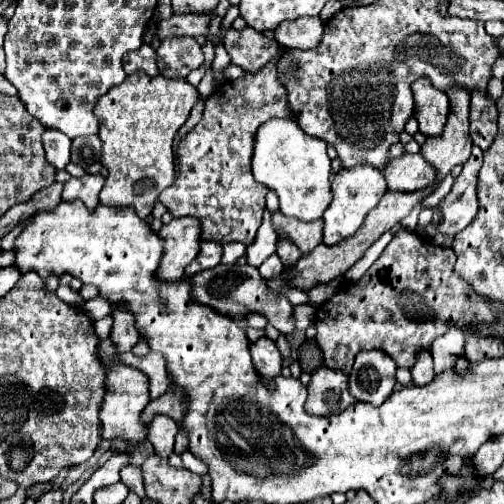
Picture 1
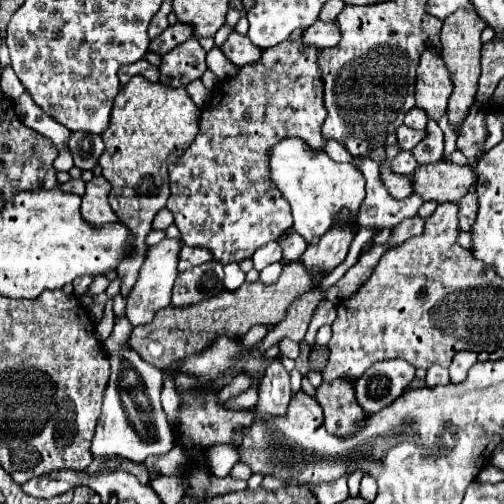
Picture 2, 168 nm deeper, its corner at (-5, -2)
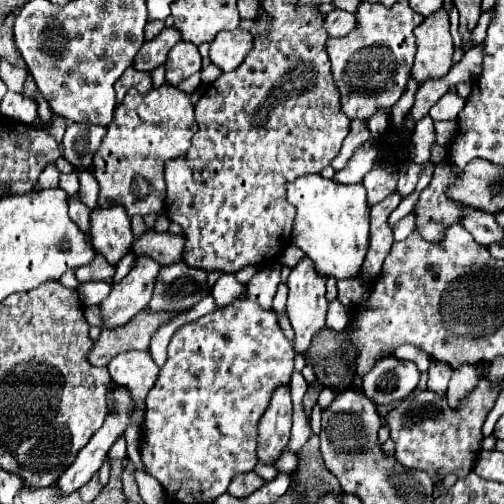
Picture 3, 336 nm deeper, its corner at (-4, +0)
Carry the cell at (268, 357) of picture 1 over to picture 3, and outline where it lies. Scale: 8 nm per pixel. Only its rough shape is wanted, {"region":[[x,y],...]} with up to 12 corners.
{"region":[[279,387],[259,421],[257,459],[273,465],[291,433],[289,387]]}

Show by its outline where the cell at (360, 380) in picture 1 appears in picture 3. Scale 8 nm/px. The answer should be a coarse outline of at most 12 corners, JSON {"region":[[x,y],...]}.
{"region":[[385,357],[363,377],[373,403],[403,401],[419,383],[411,361]]}

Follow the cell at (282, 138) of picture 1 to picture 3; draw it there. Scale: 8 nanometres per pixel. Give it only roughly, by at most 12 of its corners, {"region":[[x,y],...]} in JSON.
{"region":[[361,183],[287,185],[291,241],[323,277],[353,279],[369,249]]}

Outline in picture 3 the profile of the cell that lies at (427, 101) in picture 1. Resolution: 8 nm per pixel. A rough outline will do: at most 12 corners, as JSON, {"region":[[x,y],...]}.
{"region":[[447,9],[415,29],[417,83],[449,73],[453,39]]}

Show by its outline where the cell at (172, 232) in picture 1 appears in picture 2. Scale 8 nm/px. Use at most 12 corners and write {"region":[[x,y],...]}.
{"region":[[180,239],[150,247],[126,299],[132,325],[170,305]]}

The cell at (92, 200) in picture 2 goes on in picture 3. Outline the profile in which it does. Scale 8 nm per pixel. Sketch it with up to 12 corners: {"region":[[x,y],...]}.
{"region":[[121,205],[91,213],[93,249],[115,267],[131,251]]}

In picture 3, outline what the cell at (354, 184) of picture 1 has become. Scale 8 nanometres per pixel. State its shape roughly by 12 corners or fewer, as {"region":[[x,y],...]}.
{"region":[[305,257],[289,275],[293,349],[325,327],[325,277]]}

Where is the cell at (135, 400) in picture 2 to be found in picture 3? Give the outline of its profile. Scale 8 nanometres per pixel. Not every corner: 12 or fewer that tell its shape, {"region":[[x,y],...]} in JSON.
{"region":[[115,389],[117,411],[59,477],[61,497],[71,495],[103,465],[109,447],[129,425],[133,401]]}

